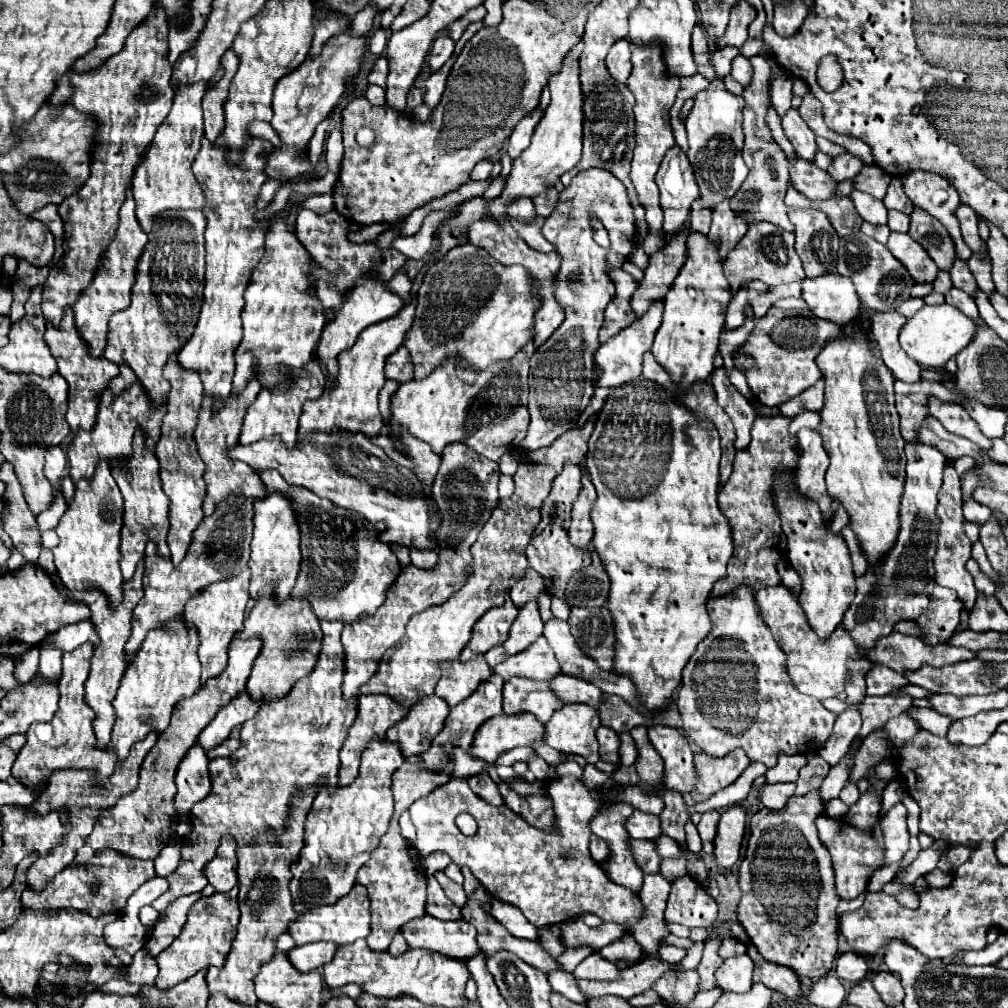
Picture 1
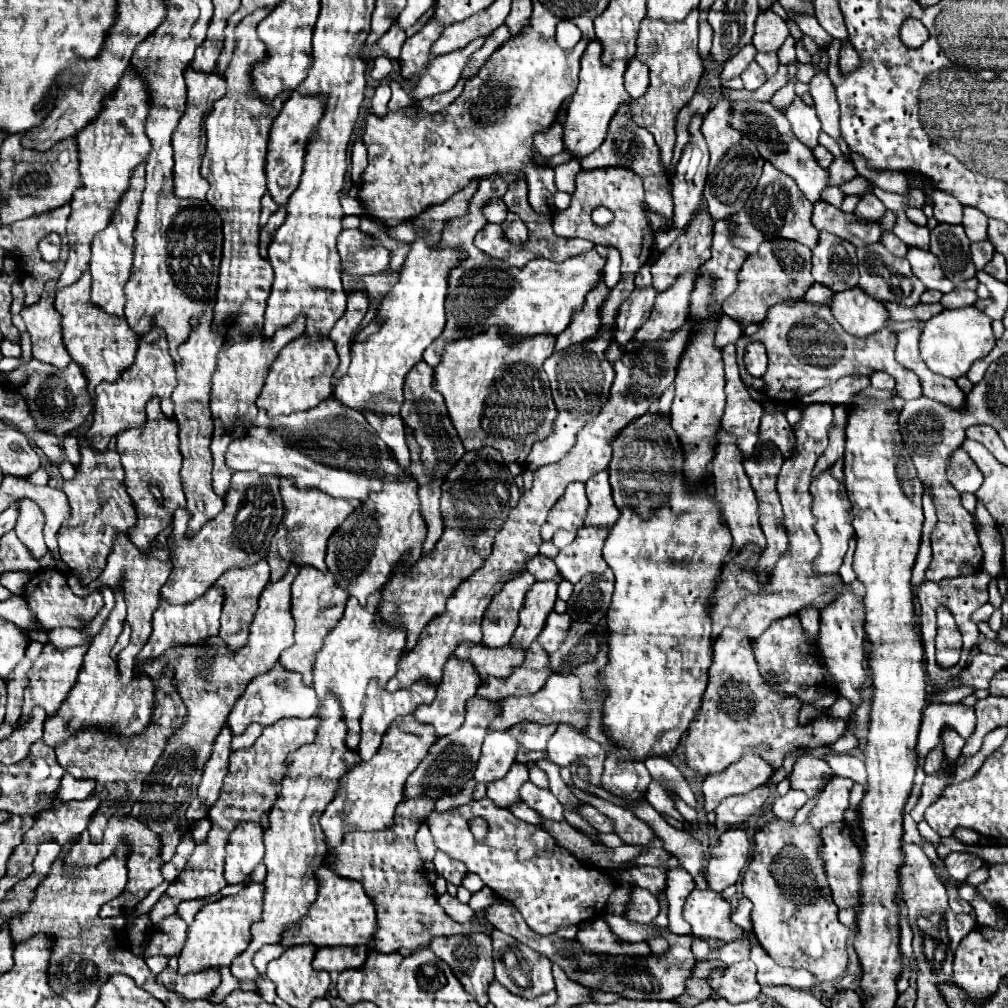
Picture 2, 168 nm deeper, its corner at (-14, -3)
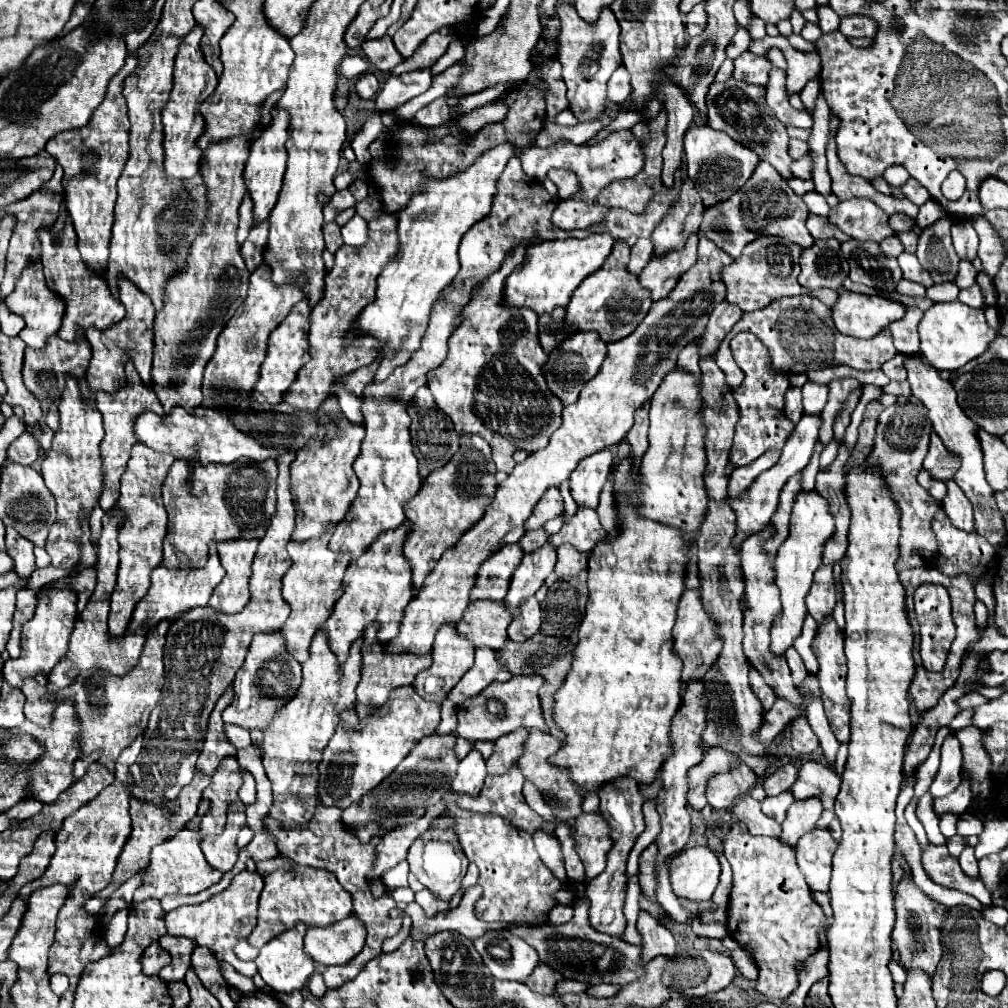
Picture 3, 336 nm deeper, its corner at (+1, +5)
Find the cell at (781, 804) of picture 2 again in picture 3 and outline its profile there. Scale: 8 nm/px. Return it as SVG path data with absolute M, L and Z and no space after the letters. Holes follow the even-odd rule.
M783 792L779 796L767 796L763 802L761 802L761 810L773 818L777 824L781 824L787 816L787 808L795 802L793 794L791 792Z

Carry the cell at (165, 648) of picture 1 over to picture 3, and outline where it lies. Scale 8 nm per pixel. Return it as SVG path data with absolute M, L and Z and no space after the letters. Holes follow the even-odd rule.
M209 544L209 558L207 564L203 568L181 568L181 570L171 570L165 564L157 566L151 572L151 586L147 590L147 594L143 596L143 600L137 604L135 612L133 612L133 620L127 628L127 632L133 632L137 626L145 626L145 628L153 628L155 624L159 624L161 620L171 620L181 612L187 612L191 608L197 606L207 606L215 586L221 582L221 578L225 576L225 570L219 562L217 556L217 546Z

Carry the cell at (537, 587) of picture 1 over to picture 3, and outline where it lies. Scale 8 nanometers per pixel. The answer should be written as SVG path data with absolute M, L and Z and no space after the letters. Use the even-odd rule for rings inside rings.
M537 528L537 530L531 530L531 532L525 532L523 536L521 536L521 548L525 550L525 552L533 552L535 548L539 548L539 546L543 546L547 540L549 540L549 532L545 530L545 528Z

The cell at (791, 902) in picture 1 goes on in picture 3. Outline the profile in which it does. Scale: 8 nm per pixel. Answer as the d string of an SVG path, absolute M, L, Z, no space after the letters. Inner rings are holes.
M735 822L725 834L725 856L733 868L733 888L727 908L727 934L755 960L759 968L757 990L769 1000L781 1002L797 988L795 966L819 950L817 934L827 926L825 914L811 898L811 890L797 868L795 850L785 846L781 840L769 836L751 836L743 822Z

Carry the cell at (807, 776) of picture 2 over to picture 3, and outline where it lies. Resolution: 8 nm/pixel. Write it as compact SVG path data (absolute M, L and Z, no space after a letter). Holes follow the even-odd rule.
M803 762L799 768L799 776L791 788L795 800L819 798L823 802L823 810L833 810L835 798L839 794L841 778L827 766L819 762Z

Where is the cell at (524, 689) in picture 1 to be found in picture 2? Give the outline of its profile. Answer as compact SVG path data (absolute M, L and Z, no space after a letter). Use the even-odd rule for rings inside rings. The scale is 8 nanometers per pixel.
M520 722L510 728L510 734L516 736L516 740L526 750L544 750L550 736L556 732L558 726L554 724L536 724L536 722Z

